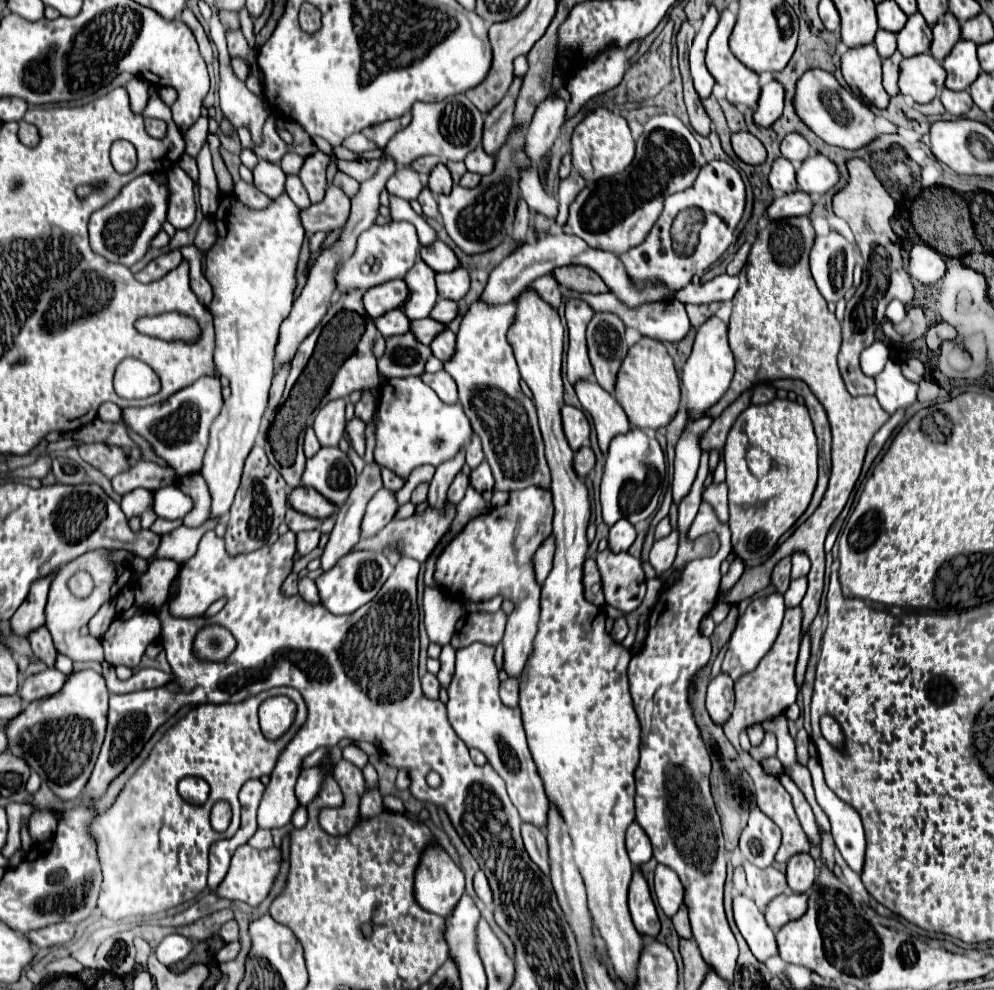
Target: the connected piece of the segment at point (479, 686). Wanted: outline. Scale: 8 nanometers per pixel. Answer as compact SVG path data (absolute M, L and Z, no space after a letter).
M473 642L465 648L457 650L455 674L447 688L447 718L457 736L467 744L467 748L477 748L487 756L487 762L493 770L505 780L507 792L511 796L513 806L519 810L523 822L529 822L543 832L547 830L547 814L549 800L541 788L541 778L537 776L533 758L527 750L525 730L521 724L519 708L509 708L499 698L499 668L493 660L495 648Z

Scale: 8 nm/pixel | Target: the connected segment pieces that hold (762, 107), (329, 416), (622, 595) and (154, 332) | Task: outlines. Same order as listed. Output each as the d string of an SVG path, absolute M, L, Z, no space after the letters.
M771 80L761 88L761 96L753 112L753 122L761 128L769 128L781 116L781 112L783 112L783 88L777 80Z
M333 400L325 404L315 418L313 430L321 446L339 446L345 430L345 400Z
M609 548L597 554L597 566L603 578L605 602L621 612L635 610L645 596L645 572L641 560L629 552L611 552Z
M159 314L153 318L141 318L137 330L163 340L195 340L199 336L197 322L183 314Z

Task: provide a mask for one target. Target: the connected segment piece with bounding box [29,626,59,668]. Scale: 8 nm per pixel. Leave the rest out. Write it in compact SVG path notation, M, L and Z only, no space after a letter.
M41 626L37 632L29 634L29 644L35 652L35 656L47 664L49 668L55 668L55 660L57 660L57 648L53 646L53 638L49 634L49 630L45 626Z

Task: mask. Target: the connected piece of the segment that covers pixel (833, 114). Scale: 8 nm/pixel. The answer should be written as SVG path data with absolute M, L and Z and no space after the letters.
M811 68L807 70L795 86L795 112L797 116L827 144L839 146L839 148L849 148L857 150L865 144L869 144L875 136L877 130L873 126L873 112L849 90L845 90L833 74L821 68Z

